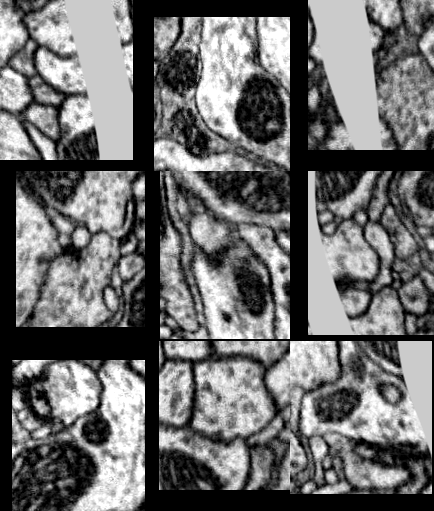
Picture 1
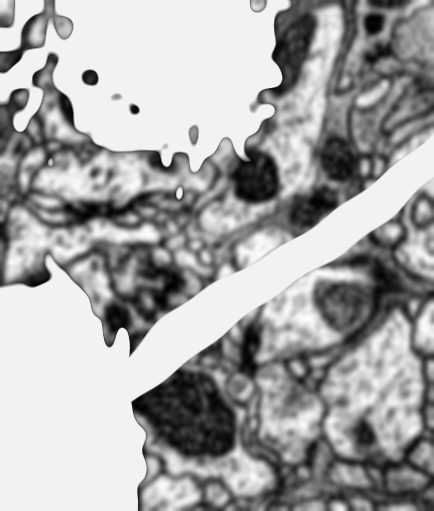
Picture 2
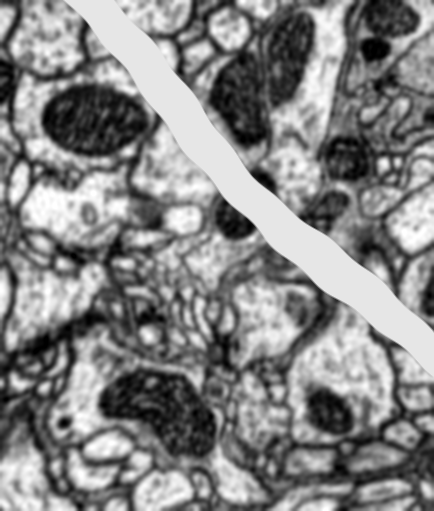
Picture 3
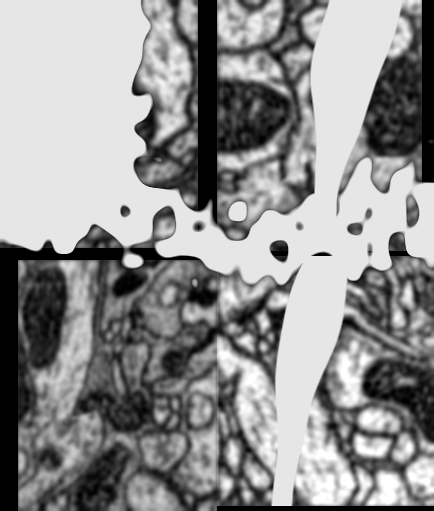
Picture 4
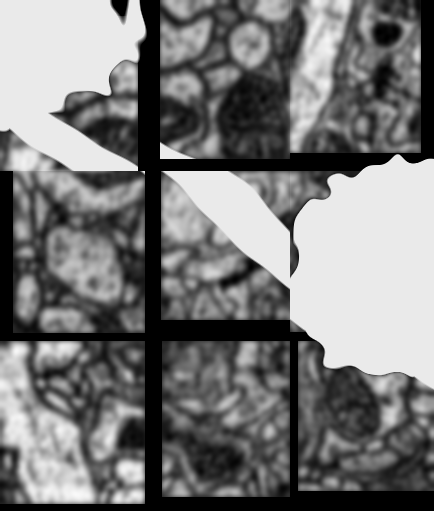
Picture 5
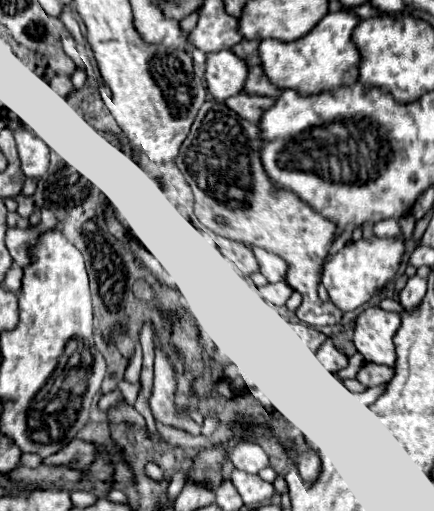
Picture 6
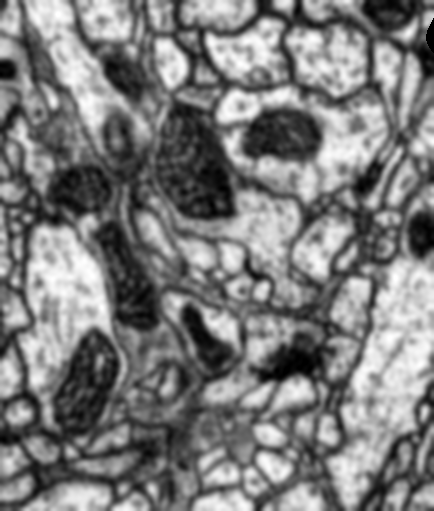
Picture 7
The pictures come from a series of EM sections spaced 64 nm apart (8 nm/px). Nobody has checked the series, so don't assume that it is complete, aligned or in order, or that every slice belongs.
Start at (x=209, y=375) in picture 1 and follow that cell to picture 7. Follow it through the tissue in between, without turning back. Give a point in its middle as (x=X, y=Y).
(x=336, y=58)

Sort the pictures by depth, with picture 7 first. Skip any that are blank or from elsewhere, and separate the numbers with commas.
7, 6, 5, 4, 3, 2, 1

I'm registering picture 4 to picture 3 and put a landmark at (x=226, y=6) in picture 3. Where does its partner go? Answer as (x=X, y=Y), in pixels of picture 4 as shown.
(x=315, y=6)

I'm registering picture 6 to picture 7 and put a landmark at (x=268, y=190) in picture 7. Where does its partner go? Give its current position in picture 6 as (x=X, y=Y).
(x=305, y=209)

